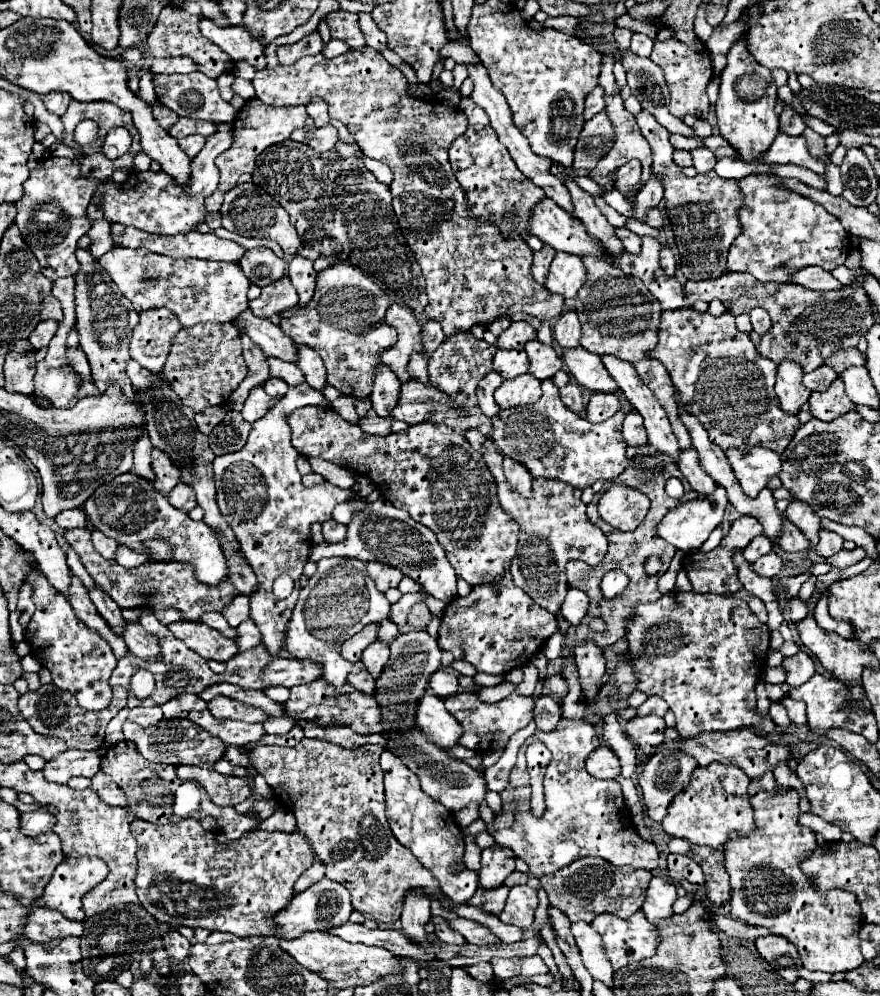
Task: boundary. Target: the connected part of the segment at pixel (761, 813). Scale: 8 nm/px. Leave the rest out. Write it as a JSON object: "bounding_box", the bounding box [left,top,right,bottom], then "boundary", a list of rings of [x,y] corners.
{"bounding_box":[724,774,864,974],"boundary":[[[766,774],[766,778],[758,778],[758,782],[754,780],[750,782],[748,794],[750,794],[750,804],[754,808],[756,832],[748,836],[734,834],[734,838],[726,842],[726,850],[724,850],[726,856],[724,866],[730,874],[730,884],[732,884],[730,916],[752,926],[764,926],[772,934],[784,936],[786,940],[794,942],[806,970],[822,970],[834,974],[834,972],[858,968],[864,962],[860,954],[860,936],[858,936],[864,918],[856,896],[848,890],[828,890],[826,894],[822,894],[814,884],[814,880],[808,878],[800,868],[804,858],[808,858],[818,844],[816,844],[816,834],[798,822],[800,816],[798,792],[796,790],[782,792],[774,776]]]}

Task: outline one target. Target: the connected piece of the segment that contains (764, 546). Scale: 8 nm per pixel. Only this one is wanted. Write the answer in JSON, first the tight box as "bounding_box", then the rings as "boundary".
{"bounding_box":[744,534,770,562],"boundary":[[[762,534],[762,536],[756,536],[746,548],[744,548],[744,556],[748,558],[748,562],[756,562],[760,556],[768,554],[770,552],[770,540]]]}

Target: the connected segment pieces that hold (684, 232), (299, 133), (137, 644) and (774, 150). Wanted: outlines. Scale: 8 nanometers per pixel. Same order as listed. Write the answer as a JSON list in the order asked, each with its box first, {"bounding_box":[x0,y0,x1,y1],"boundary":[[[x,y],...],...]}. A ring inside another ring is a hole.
[{"bounding_box":[636,110,744,278],"boundary":[[[640,110],[636,122],[652,148],[652,168],[658,168],[664,182],[664,200],[670,216],[670,224],[676,236],[676,246],[680,252],[680,270],[684,278],[712,278],[726,272],[726,254],[734,242],[734,238],[742,232],[738,220],[738,208],[742,206],[744,194],[738,188],[736,180],[724,180],[714,170],[708,174],[697,174],[694,177],[682,176],[678,166],[672,160],[672,144],[670,132],[656,122],[656,118]]]},{"bounding_box":[290,126,338,152],"boundary":[[[304,126],[304,128],[298,128],[290,134],[292,140],[296,142],[304,142],[308,144],[310,148],[314,148],[316,152],[328,152],[334,148],[334,142],[338,140],[338,132],[334,126],[324,126],[324,128],[318,128],[318,126]]]},{"bounding_box":[122,622,160,658],"boundary":[[[126,622],[122,638],[128,650],[140,658],[156,658],[160,654],[158,638],[148,634],[138,622]]]},{"bounding_box":[758,134,824,174],"boundary":[[[778,134],[770,148],[762,152],[758,158],[762,162],[776,162],[776,164],[798,164],[814,170],[816,174],[824,174],[824,162],[812,158],[806,148],[806,140],[802,136],[788,136],[788,134]]]}]

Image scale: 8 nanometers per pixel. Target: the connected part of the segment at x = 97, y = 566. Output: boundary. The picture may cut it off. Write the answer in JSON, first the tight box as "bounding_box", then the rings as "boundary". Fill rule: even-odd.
{"bounding_box":[64,530,238,620],"boundary":[[[68,530],[64,534],[66,542],[78,552],[84,568],[88,574],[94,578],[102,590],[106,590],[114,602],[120,608],[134,608],[134,606],[150,606],[150,608],[178,608],[186,614],[186,620],[198,620],[202,612],[212,612],[212,610],[222,610],[222,604],[230,602],[238,592],[230,582],[226,586],[218,586],[218,590],[210,590],[210,586],[202,586],[200,582],[194,582],[194,574],[190,574],[190,566],[178,566],[178,562],[146,562],[136,568],[122,568],[114,560],[102,558],[92,542],[90,542],[90,530]],[[210,598],[210,600],[206,600]]]}

